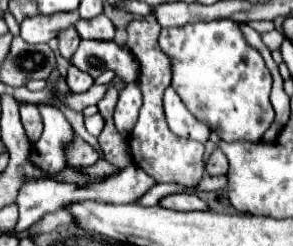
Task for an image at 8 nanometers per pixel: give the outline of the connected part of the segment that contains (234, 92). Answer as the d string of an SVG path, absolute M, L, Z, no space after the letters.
M221 19L163 29L159 45L173 61L171 87L197 121L207 123L223 141L261 141L275 119L269 101L273 79L259 51L245 41L239 23Z

